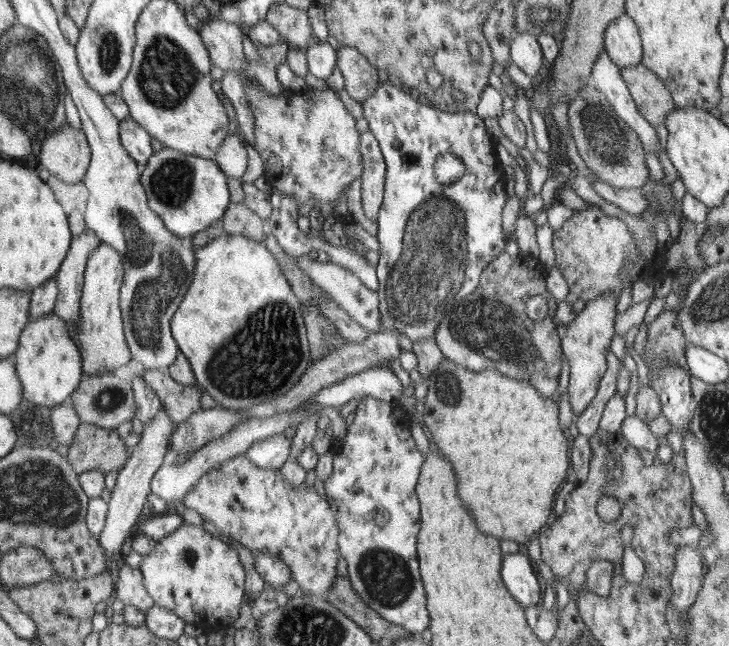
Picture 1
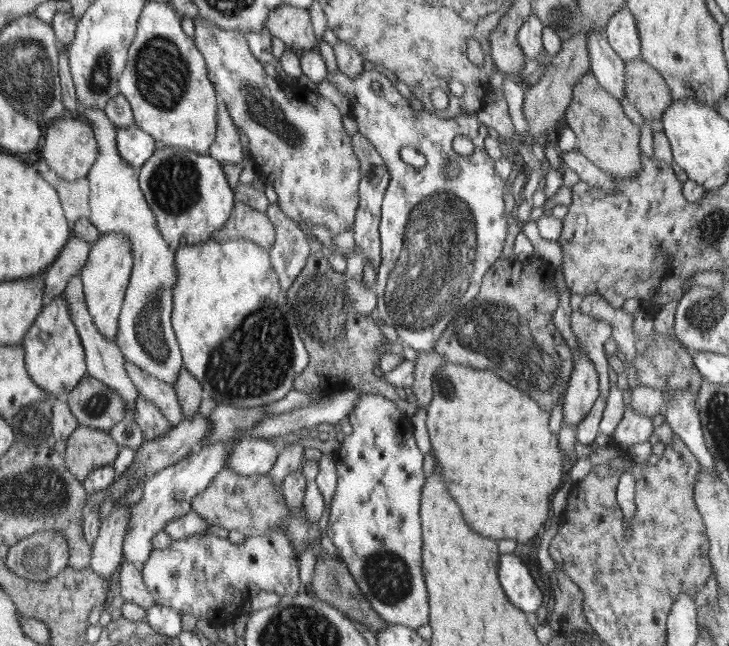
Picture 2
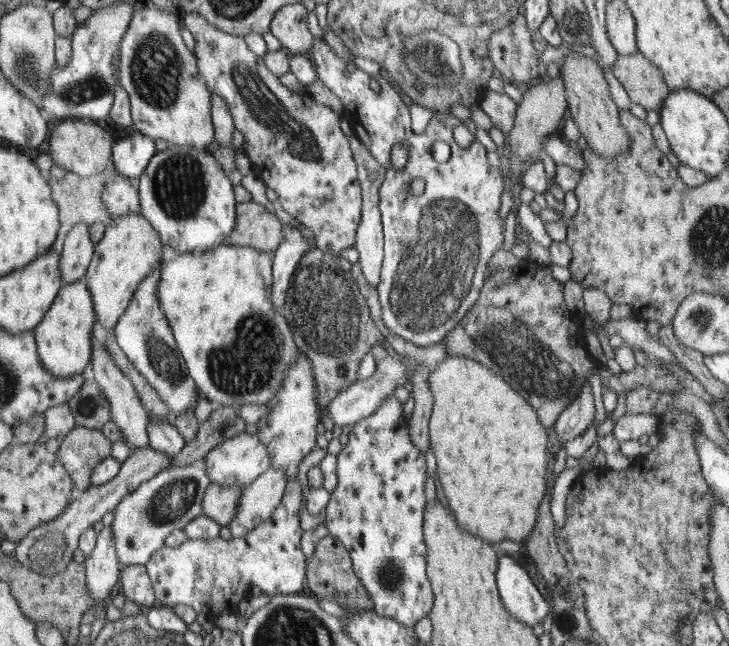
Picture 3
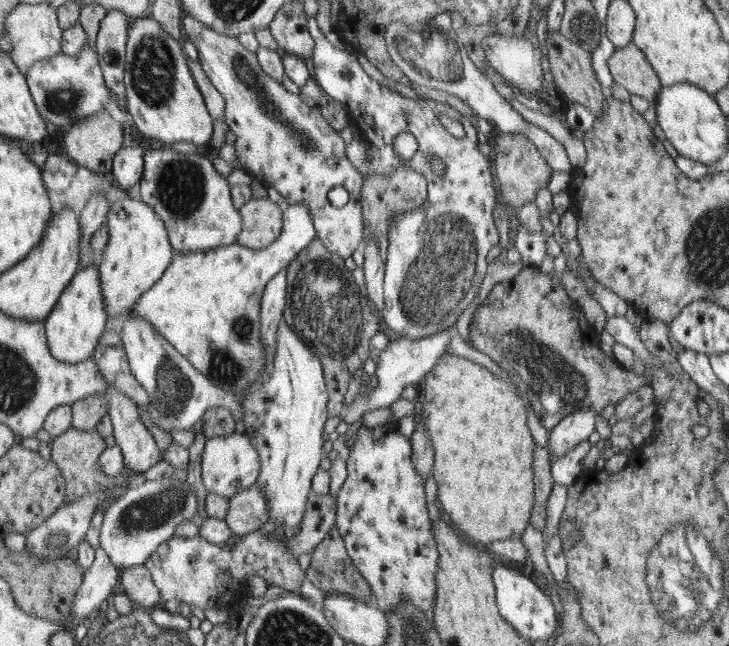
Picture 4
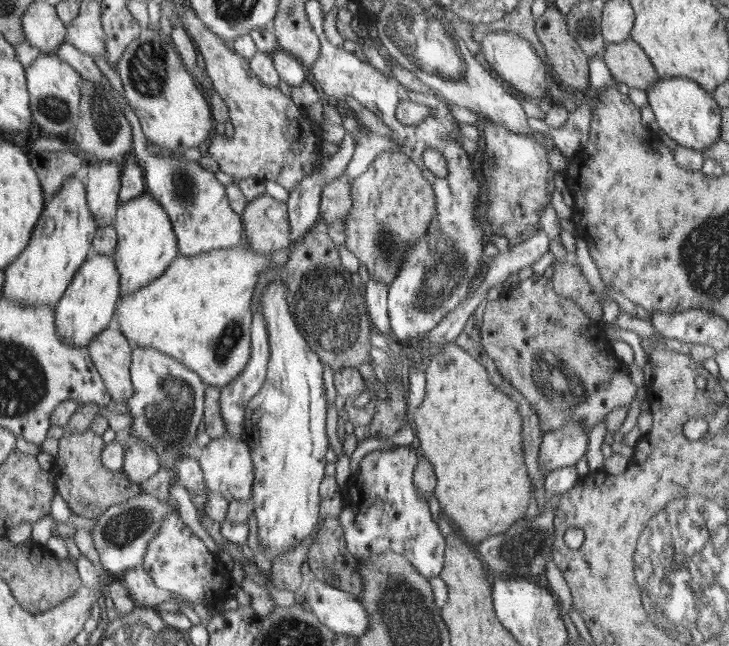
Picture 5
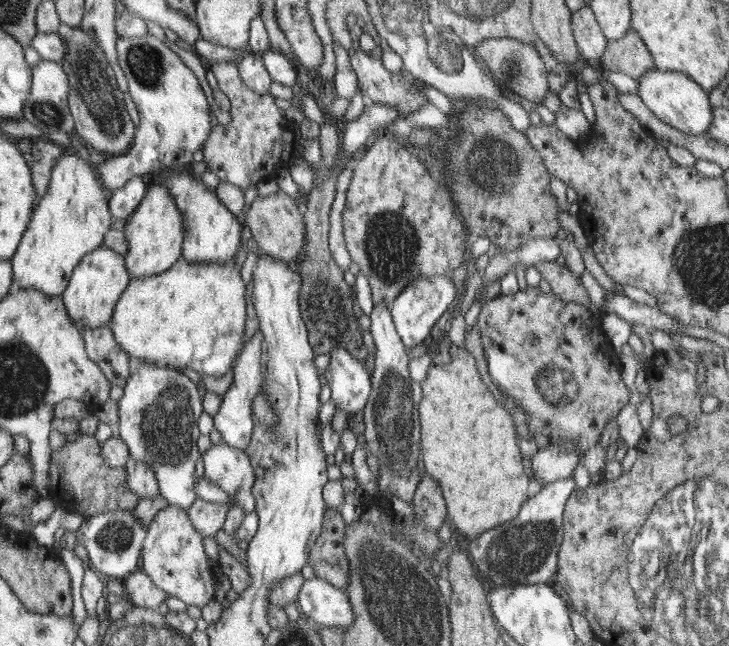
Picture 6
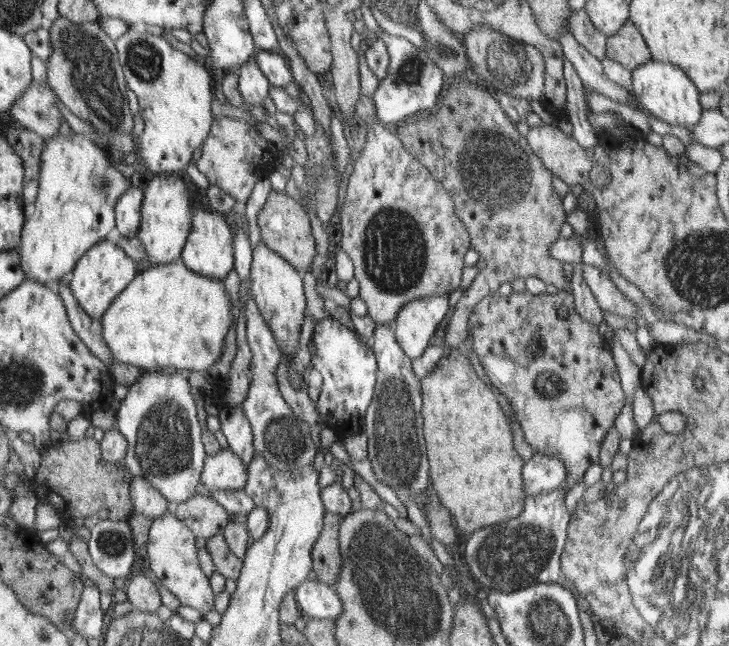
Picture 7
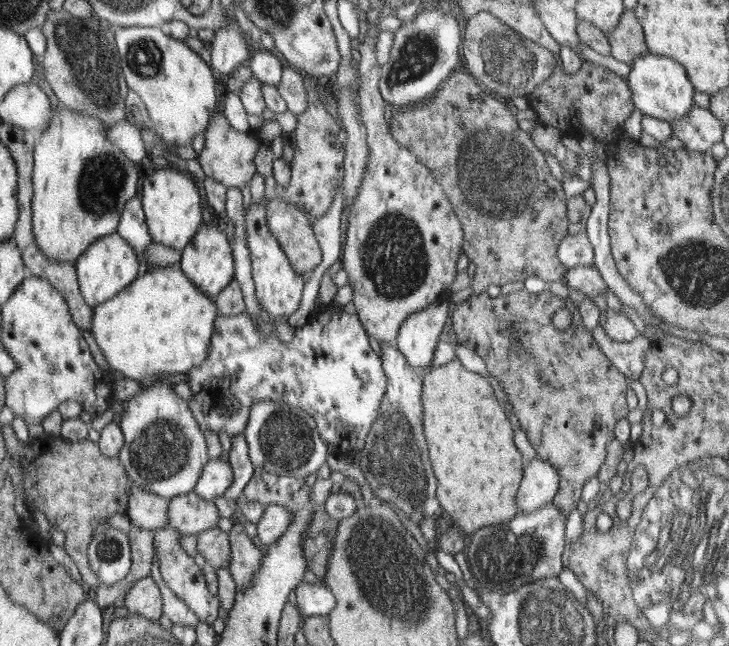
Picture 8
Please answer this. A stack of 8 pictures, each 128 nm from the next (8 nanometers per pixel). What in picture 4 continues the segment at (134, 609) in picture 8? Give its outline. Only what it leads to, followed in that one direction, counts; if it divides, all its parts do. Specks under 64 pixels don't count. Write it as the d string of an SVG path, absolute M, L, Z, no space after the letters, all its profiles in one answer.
M145 565L123 569L123 576L120 579L121 592L141 608L154 608L160 600L158 587L155 585L151 572Z

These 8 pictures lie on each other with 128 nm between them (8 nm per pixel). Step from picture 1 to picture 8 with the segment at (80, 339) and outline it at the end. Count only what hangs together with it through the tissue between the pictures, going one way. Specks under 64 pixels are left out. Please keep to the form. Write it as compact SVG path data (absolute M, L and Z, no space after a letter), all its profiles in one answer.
M177 167L156 169L152 176L144 180L142 193L143 212L151 231L152 243L182 252L195 239L202 224L200 190L188 178L188 174Z

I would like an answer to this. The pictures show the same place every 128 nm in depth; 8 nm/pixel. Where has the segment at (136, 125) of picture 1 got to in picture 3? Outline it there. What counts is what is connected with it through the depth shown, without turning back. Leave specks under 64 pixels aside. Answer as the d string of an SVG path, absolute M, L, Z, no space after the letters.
M137 131L114 144L113 166L124 177L138 178L157 153L155 140Z

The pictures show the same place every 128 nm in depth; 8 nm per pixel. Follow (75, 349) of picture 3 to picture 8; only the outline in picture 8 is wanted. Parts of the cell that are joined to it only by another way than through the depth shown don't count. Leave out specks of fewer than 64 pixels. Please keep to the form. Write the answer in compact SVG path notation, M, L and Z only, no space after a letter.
M117 232L106 235L84 252L80 258L74 262L79 288L82 290L84 300L91 308L98 307L99 304L106 303L107 300L114 298L120 291L130 287L139 278L140 259L132 246L128 244Z

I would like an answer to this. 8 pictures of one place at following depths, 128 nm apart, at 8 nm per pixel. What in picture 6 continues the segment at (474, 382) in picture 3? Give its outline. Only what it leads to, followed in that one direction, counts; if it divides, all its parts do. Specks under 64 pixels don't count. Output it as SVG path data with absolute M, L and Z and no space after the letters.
M450 340L442 341L432 358L427 377L421 382L419 404L419 416L424 422L424 472L438 480L448 506L448 518L471 540L515 519L528 498L530 484L522 466L512 416L506 412L507 408L494 400L492 392L480 380L474 358Z

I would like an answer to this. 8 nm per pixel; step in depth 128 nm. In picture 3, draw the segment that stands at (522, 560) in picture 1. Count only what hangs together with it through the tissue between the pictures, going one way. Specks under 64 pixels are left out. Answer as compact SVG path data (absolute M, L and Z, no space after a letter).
M508 554L500 557L497 580L503 604L512 616L532 626L544 622L550 606L532 584L528 572L520 566L517 557L508 558Z

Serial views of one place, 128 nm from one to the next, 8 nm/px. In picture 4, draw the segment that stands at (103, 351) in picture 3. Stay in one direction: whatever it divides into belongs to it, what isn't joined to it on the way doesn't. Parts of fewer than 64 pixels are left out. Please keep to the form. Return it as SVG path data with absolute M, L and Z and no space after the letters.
M108 384L107 390L104 393L106 401L109 404L109 414L111 416L113 426L113 437L116 445L120 447L123 454L123 460L126 462L126 469L133 470L140 474L145 473L149 468L152 468L156 463L162 461L160 456L161 450L158 449L152 432L142 421L140 421L140 412L138 412L138 404L122 394L115 386Z

